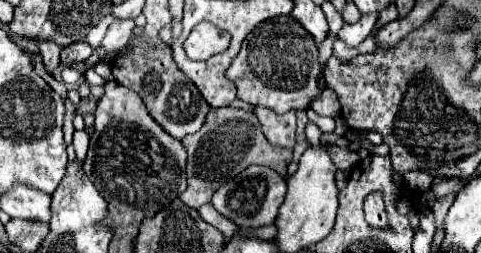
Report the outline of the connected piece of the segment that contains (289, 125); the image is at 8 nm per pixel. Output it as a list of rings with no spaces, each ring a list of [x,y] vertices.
[[[256,108],[254,110],[264,136],[282,148],[294,148],[294,132],[296,132],[296,112],[290,110],[286,114],[276,114],[274,110],[268,108]]]

